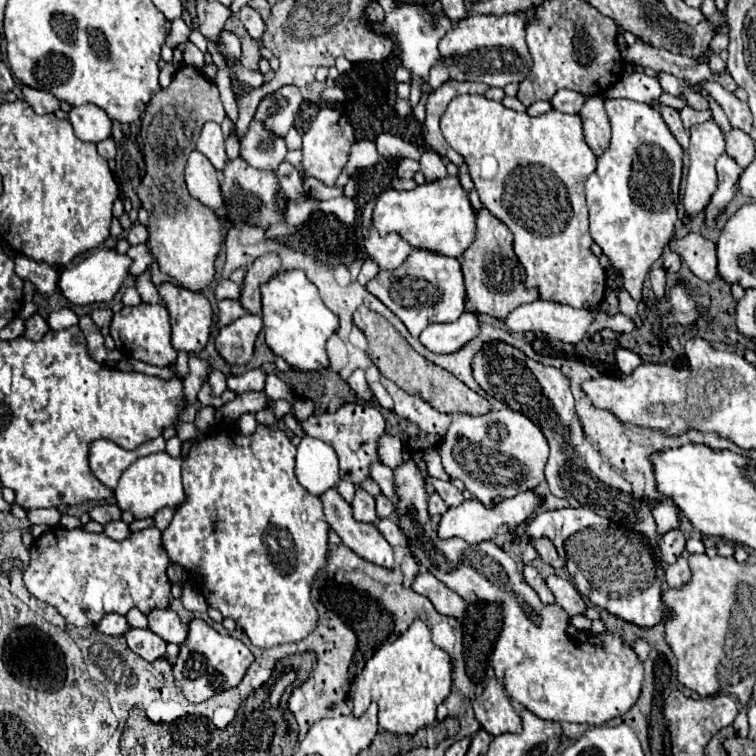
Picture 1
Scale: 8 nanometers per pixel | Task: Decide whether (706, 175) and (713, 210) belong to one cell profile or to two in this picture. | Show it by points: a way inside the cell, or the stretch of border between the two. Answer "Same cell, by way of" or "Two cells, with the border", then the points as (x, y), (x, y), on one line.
Two cells, with the border (705, 211), (714, 192), (717, 190), (718, 177), (715, 169), (717, 157), (725, 153)

